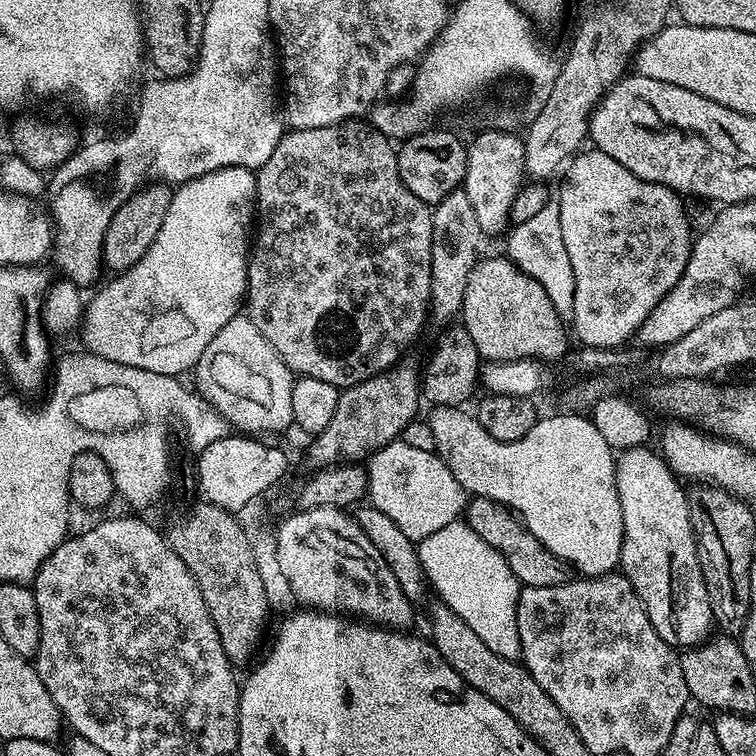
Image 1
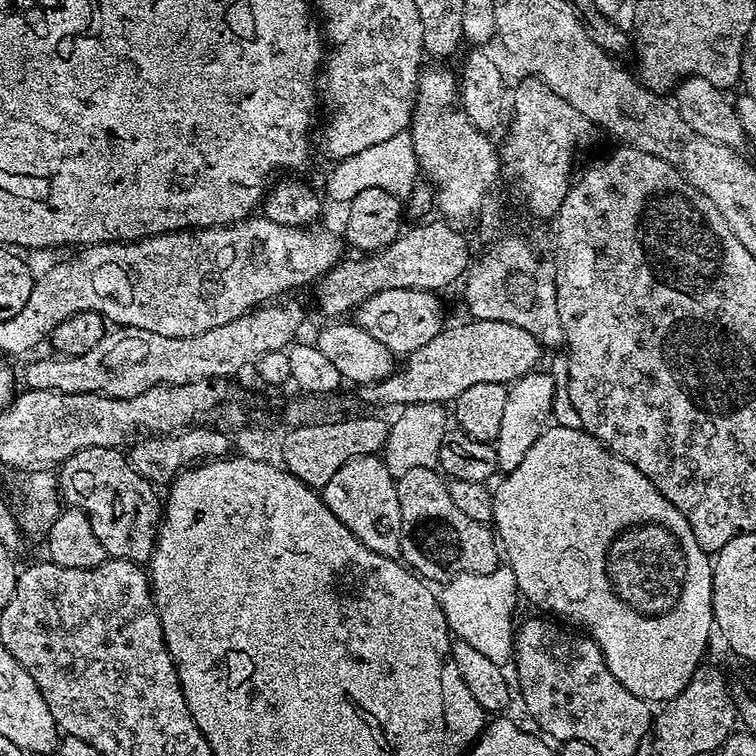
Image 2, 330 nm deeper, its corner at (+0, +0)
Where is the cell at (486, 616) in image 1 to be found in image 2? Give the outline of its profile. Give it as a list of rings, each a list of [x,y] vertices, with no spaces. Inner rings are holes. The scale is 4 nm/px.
[[[507,566],[496,568],[490,574],[453,575],[451,579],[439,589],[438,599],[440,609],[448,623],[448,631],[455,639],[468,642],[490,662],[504,666],[514,656],[514,623],[512,615],[516,612],[518,589],[514,570]]]

